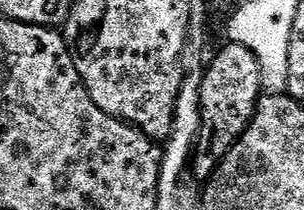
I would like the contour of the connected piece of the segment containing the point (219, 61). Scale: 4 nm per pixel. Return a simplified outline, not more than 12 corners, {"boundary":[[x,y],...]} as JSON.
{"boundary":[[232,43],[199,88],[200,179],[249,127],[263,89],[258,59]]}

